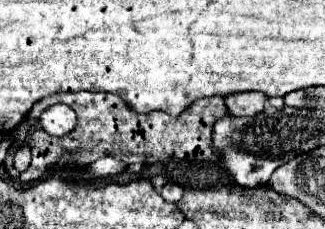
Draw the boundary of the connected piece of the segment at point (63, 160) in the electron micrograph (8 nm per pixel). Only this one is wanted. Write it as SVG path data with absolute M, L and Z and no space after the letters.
M90 91L78 93L55 93L39 103L63 103L77 111L79 125L75 131L53 137L43 131L35 131L29 137L31 147L31 165L27 171L19 175L23 183L33 183L43 179L51 171L59 171L65 167L85 167L99 157L117 157L125 165L133 163L163 163L167 159L187 159L187 161L215 161L219 153L213 147L211 133L215 119L223 119L227 115L227 107L223 97L207 97L195 101L179 119L171 119L163 111L153 113L135 113L131 111L119 97L103 95Z

